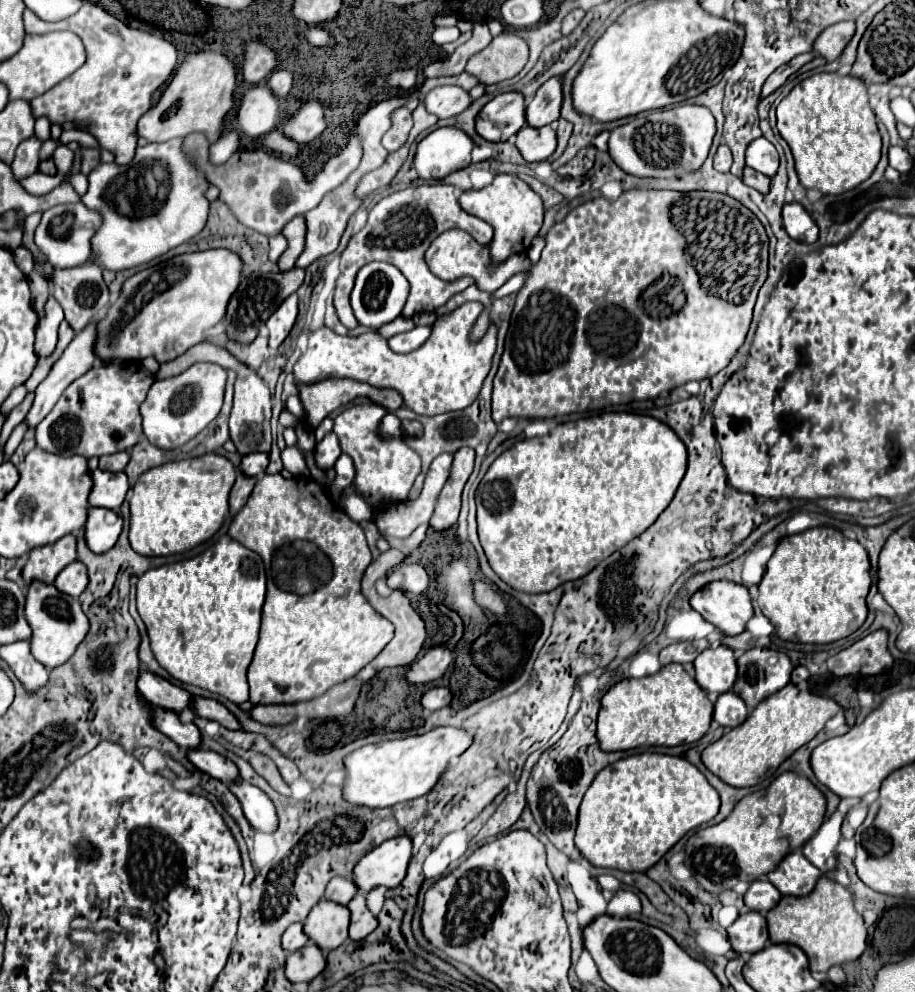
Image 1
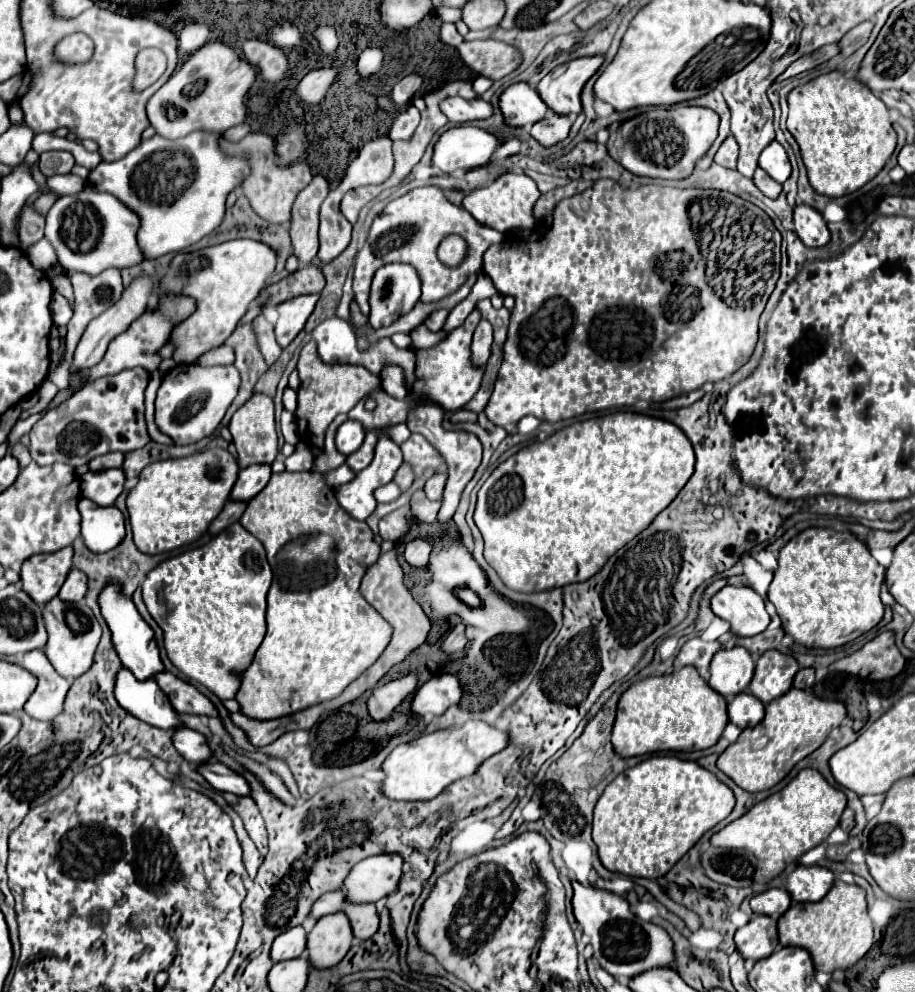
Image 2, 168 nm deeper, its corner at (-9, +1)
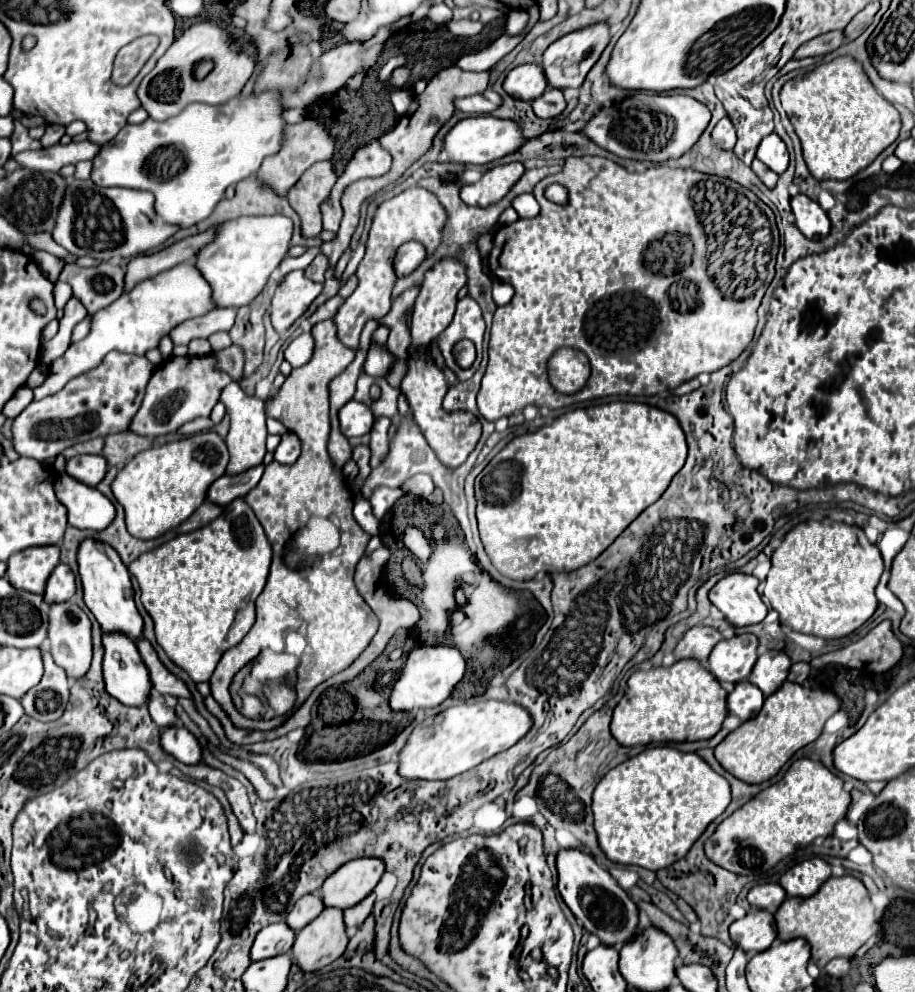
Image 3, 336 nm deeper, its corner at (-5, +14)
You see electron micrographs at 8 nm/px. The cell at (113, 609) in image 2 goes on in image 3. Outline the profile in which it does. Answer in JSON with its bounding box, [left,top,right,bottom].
[78,540,144,640]

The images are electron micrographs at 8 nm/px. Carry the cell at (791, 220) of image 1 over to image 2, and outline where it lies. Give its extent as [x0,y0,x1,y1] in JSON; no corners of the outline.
[794,205,830,247]

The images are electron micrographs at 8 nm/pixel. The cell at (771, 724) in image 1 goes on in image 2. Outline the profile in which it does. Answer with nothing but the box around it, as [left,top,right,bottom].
[718,687,846,791]

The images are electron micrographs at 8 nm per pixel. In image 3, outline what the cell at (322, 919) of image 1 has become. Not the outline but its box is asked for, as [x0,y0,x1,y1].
[292,908,348,972]

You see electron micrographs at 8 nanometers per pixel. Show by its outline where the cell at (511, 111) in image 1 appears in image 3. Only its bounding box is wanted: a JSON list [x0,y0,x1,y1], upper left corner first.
[504,64,546,102]

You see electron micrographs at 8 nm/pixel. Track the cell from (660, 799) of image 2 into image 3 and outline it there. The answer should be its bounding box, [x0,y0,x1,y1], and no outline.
[594,746,730,870]

